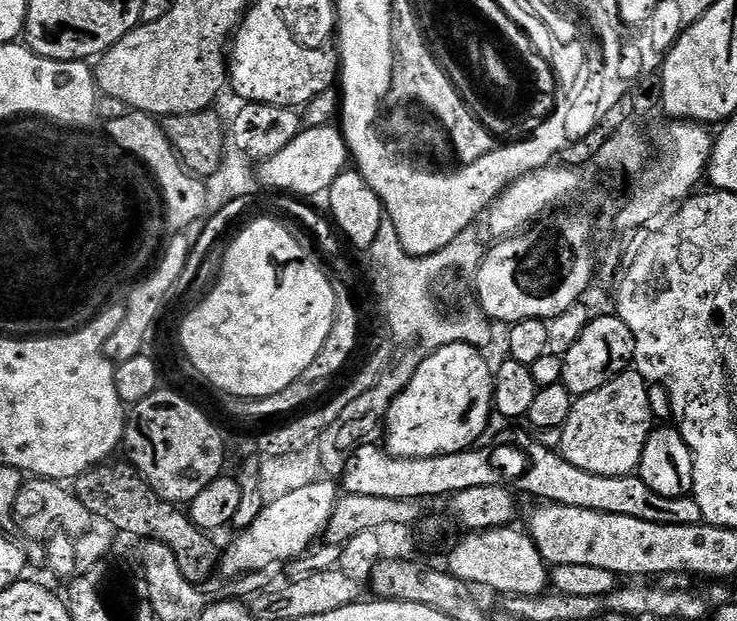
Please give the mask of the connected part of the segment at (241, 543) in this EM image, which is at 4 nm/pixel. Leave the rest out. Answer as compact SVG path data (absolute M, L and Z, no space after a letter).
M321 478L302 490L291 491L286 497L265 504L252 525L241 531L237 540L220 557L219 575L232 580L235 576L248 576L251 572L264 572L271 564L284 564L296 560L316 539L323 537L338 501L338 488L331 479Z

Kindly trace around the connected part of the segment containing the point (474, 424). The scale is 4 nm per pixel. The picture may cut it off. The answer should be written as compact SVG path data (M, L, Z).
M461 342L437 348L434 354L420 362L412 371L410 382L400 391L398 398L394 398L388 411L386 447L392 455L398 458L434 458L458 454L469 451L475 445L472 443L483 437L494 413L492 395L496 385L493 365L488 365L484 355L475 345Z

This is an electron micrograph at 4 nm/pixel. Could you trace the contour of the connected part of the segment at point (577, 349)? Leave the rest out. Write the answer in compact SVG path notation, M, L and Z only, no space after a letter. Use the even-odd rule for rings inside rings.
M597 315L589 321L574 346L571 346L562 358L562 383L566 390L572 392L573 397L588 395L592 391L602 389L602 386L606 386L612 379L631 369L635 358L636 343L634 334L630 334L630 326L626 326L626 322L622 322L618 315Z

